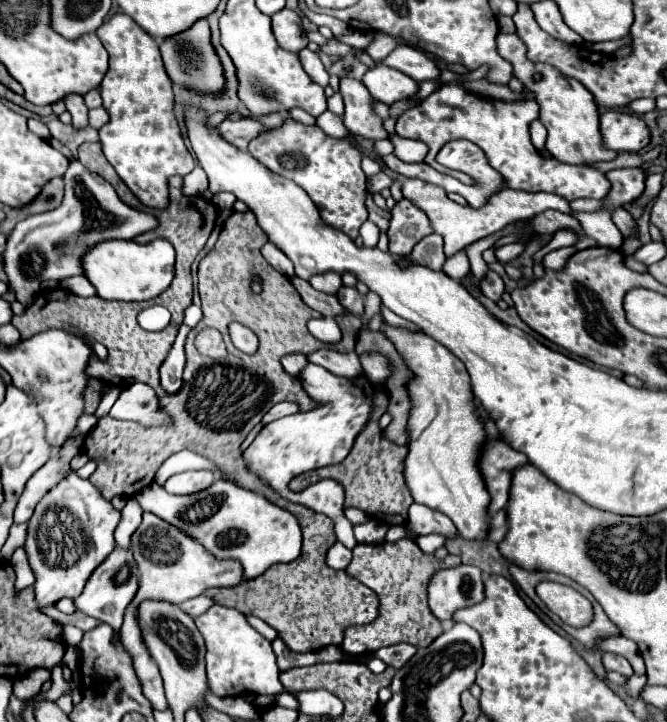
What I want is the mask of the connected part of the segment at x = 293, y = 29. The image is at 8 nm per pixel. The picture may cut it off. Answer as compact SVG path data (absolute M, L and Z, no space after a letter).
M282 9L276 15L272 15L272 33L278 45L292 53L299 53L309 43L304 29L300 27L298 13L294 13L292 9Z

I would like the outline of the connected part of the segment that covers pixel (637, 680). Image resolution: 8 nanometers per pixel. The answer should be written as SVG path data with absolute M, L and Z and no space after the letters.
M632 675L624 687L630 695L636 697L636 695L640 695L640 687L644 687L644 685L646 685L646 675Z

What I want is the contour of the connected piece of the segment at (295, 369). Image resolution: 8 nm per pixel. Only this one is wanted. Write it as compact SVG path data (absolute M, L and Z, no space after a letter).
M292 353L292 355L282 357L282 367L284 367L284 371L290 373L290 375L300 375L300 371L302 371L306 365L308 365L308 361L306 361L306 357L300 355L300 353Z

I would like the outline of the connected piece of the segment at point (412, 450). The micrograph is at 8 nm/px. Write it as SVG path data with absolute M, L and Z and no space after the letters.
M382 321L380 331L394 343L398 355L404 359L408 369L412 371L410 381L406 383L406 391L412 403L410 417L408 417L408 455L404 459L404 479L416 503L422 503L430 509L436 509L452 519L460 537L466 541L482 541L488 537L490 531L490 495L484 487L484 479L480 475L480 467L476 467L476 459L480 459L480 447L488 443L488 435L484 429L484 419L478 413L478 401L472 395L470 375L462 361L454 357L444 345L428 337L426 333L416 333L406 327L392 327Z

